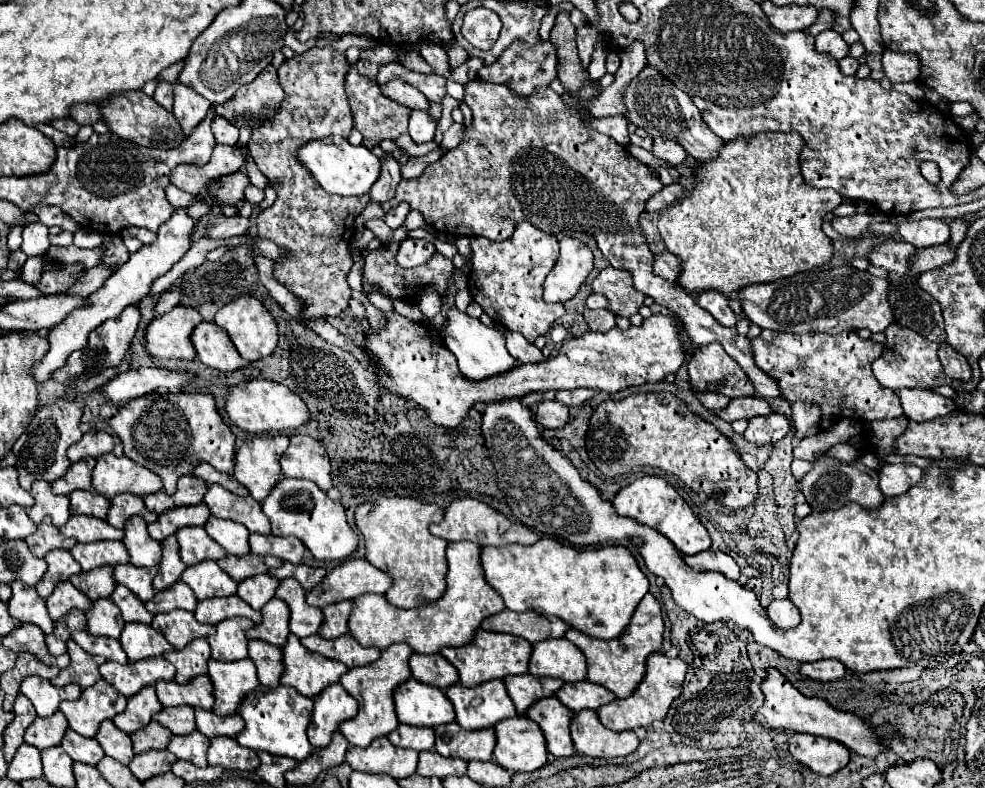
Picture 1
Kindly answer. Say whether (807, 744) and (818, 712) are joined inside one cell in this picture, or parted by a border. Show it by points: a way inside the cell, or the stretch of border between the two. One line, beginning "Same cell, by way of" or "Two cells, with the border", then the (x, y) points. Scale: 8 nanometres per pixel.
Two cells, with the border (789, 733), (805, 733), (826, 737), (826, 739), (834, 739), (834, 741), (842, 743), (852, 752)

